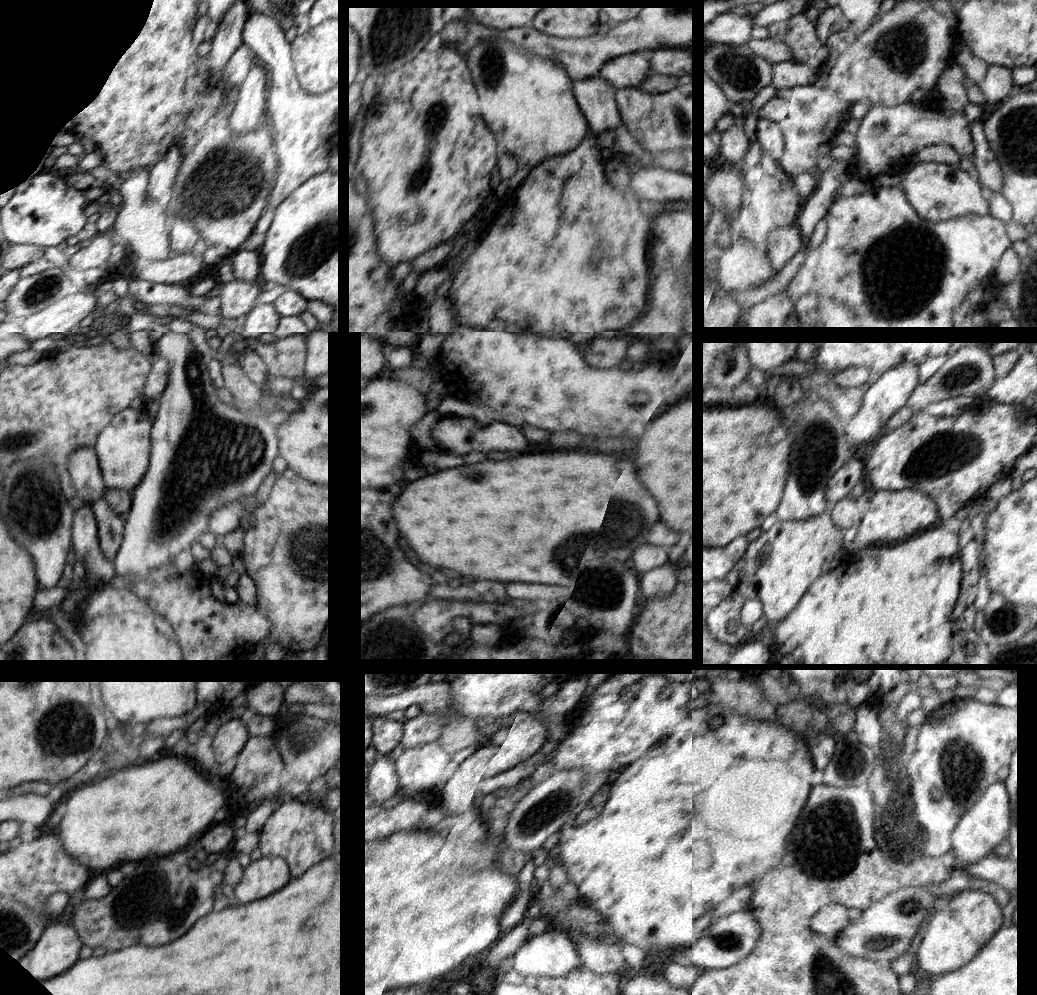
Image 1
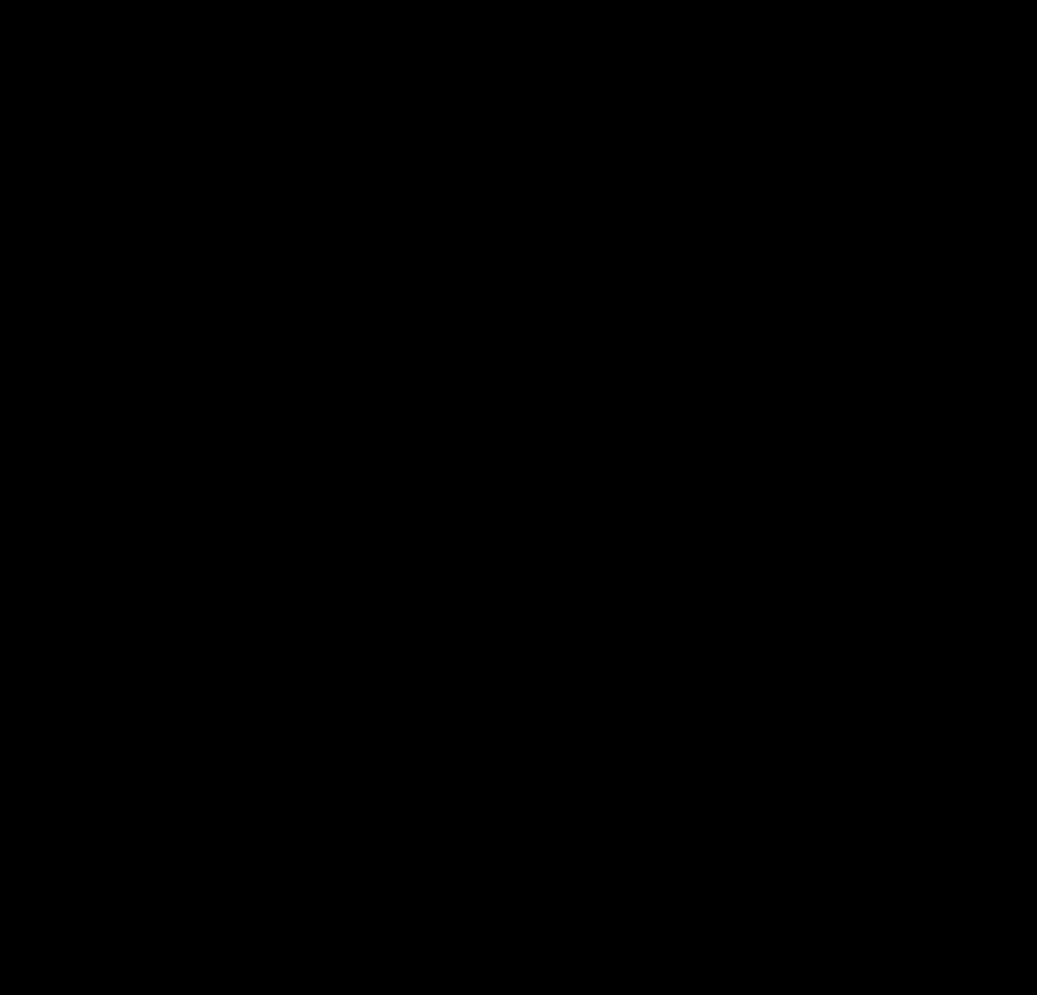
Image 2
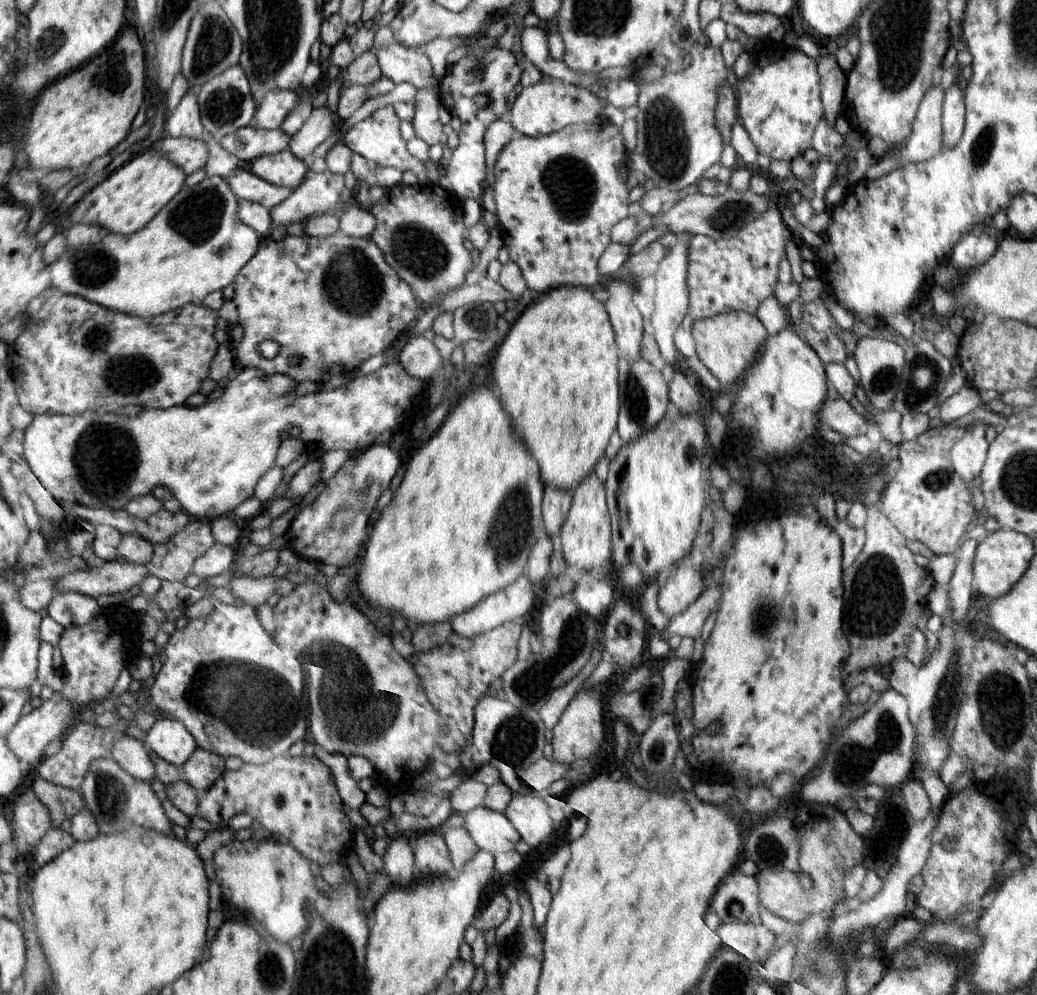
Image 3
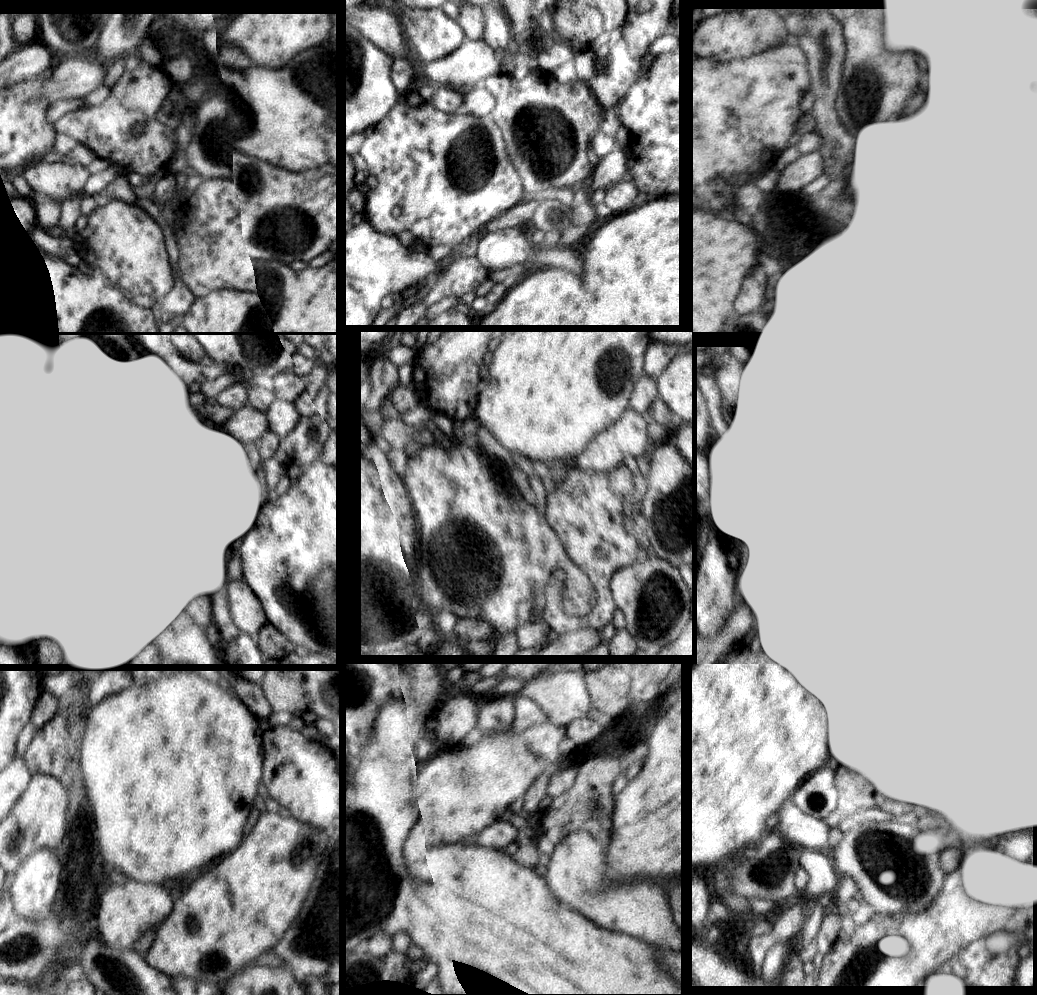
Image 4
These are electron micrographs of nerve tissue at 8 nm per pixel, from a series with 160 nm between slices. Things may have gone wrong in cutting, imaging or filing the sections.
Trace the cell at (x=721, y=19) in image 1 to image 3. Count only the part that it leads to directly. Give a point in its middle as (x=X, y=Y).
(x=275, y=108)

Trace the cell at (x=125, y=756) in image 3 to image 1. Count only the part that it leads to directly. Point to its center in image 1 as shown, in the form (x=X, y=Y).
(x=84, y=469)

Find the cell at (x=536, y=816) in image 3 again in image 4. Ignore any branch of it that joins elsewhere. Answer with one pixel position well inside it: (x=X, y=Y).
(x=610, y=686)

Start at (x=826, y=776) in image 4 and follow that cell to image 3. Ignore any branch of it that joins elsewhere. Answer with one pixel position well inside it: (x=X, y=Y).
(x=739, y=898)

